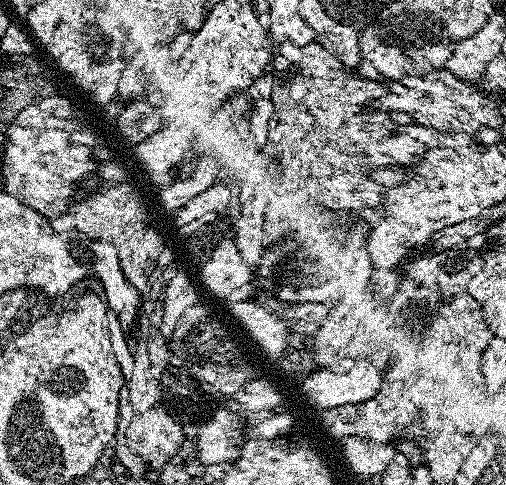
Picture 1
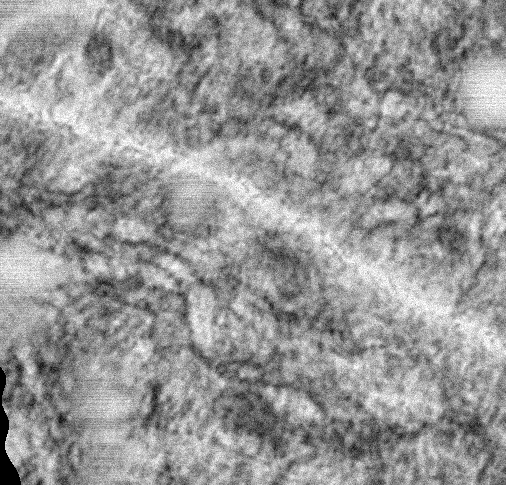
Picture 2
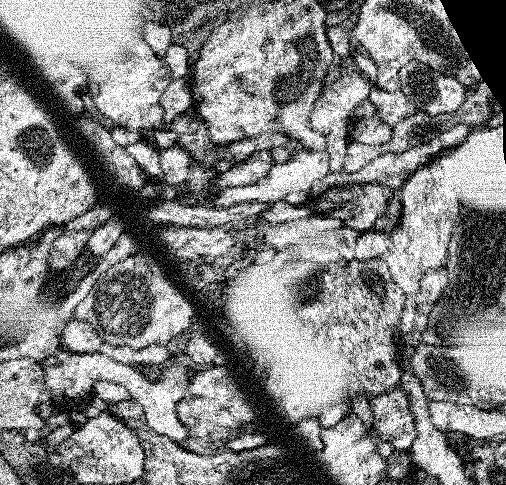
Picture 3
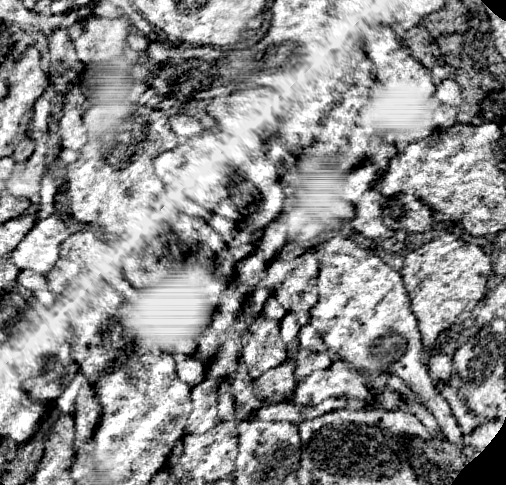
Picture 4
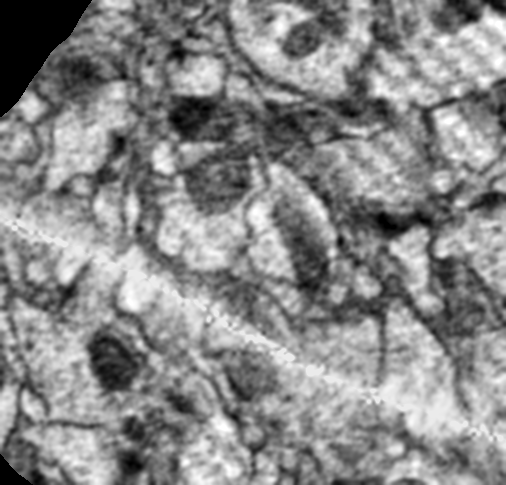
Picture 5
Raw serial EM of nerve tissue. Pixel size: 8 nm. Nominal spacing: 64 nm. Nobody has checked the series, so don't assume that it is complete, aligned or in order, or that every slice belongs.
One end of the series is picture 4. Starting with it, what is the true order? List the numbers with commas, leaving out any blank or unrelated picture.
4, 5, 1, 2, 3

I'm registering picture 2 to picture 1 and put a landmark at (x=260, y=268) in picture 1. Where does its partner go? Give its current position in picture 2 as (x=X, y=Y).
(x=280, y=237)

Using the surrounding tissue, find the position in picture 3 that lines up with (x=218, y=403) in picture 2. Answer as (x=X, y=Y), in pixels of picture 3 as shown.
(x=217, y=479)

